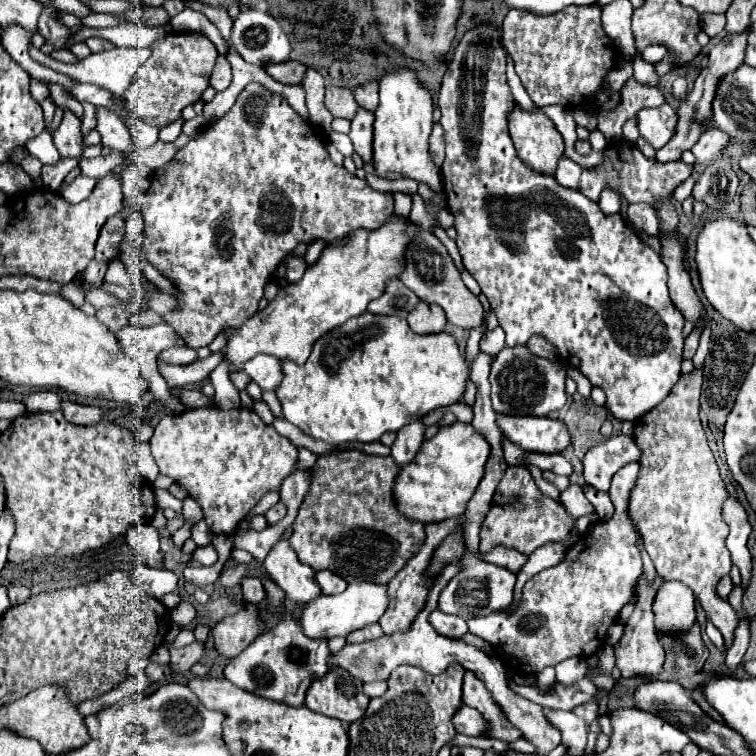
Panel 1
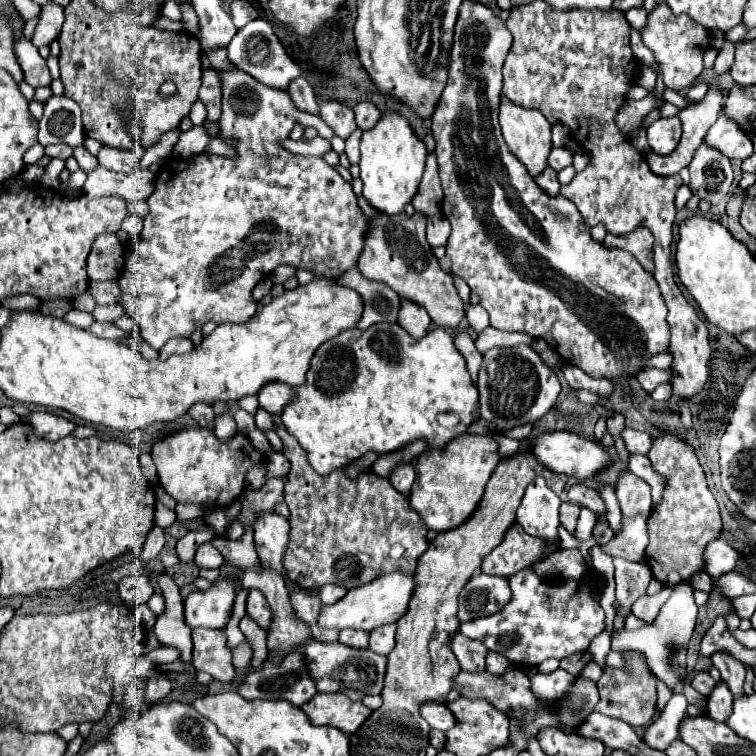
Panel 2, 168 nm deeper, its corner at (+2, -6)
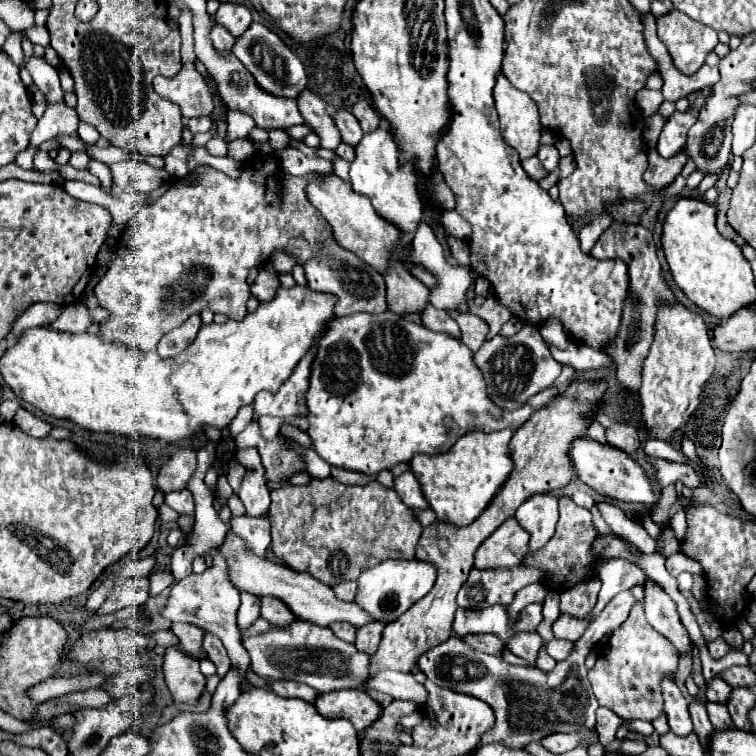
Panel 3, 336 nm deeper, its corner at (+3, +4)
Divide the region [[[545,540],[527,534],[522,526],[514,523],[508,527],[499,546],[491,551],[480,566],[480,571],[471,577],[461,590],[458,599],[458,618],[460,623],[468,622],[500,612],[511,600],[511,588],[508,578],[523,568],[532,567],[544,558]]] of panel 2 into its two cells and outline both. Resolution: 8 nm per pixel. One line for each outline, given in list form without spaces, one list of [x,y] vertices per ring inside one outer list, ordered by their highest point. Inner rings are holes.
[[[514,523],[508,527],[499,546],[491,551],[480,566],[480,573],[509,578],[532,567],[544,558],[545,540],[527,534],[522,526]]]
[[[477,572],[465,584],[458,599],[460,623],[500,612],[511,600],[508,578]]]

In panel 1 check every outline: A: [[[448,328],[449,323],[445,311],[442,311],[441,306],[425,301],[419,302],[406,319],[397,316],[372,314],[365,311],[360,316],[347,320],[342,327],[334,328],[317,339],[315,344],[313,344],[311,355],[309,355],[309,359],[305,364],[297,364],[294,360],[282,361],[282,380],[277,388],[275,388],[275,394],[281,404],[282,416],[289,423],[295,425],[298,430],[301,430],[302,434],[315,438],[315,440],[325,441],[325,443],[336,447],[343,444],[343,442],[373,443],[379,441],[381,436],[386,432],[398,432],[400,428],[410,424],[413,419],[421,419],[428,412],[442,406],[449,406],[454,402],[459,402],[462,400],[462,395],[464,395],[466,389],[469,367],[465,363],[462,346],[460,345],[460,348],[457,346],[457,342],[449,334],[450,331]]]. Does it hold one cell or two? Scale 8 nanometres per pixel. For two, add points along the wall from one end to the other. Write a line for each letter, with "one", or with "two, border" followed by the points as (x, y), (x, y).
A: two, border (406, 319), (408, 325), (416, 333), (436, 333), (447, 330)

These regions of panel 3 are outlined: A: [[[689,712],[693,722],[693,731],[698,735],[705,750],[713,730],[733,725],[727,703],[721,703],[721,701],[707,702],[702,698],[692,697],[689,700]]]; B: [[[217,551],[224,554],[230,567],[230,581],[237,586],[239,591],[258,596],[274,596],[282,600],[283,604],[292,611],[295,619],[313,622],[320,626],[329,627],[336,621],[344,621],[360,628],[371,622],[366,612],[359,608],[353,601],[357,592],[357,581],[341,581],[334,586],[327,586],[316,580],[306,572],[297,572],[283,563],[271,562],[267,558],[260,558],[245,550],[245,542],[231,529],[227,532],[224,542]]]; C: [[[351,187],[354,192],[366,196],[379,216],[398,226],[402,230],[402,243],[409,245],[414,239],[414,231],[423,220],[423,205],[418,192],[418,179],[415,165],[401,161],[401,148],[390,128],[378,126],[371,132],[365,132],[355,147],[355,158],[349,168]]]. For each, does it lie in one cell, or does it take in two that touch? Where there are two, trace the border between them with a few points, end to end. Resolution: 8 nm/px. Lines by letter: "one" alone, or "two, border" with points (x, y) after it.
A: two, border (707, 702), (705, 704), (707, 716), (715, 728)
B: two, border (331, 586), (331, 590), (339, 599), (352, 601)
C: one

